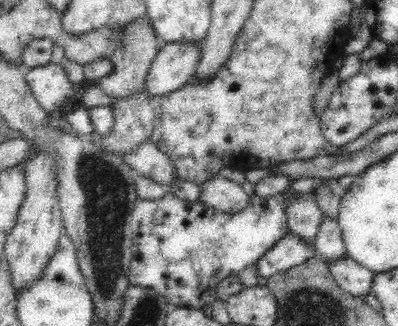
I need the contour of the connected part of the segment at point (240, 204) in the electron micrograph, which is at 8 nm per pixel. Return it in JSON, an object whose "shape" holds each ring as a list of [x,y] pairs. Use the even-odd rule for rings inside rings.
{"shape":[[[215,175],[205,182],[201,182],[201,197],[199,200],[207,206],[229,213],[241,211],[249,207],[253,194],[247,193],[229,179]]]}

